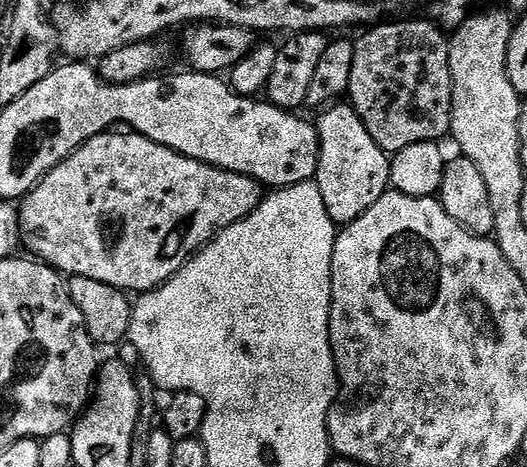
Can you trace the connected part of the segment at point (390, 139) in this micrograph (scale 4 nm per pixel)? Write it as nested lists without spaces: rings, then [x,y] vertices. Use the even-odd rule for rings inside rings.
[[[395,21],[392,25],[380,23],[368,28],[364,32],[367,34],[355,45],[349,101],[366,122],[376,143],[388,155],[398,155],[405,147],[413,147],[413,143],[442,142],[442,137],[451,133],[451,118],[455,112],[452,42],[438,24],[427,21]]]

